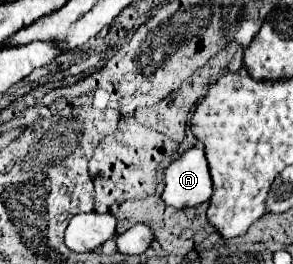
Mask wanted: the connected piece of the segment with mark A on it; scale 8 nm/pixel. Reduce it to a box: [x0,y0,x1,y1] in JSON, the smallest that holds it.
[163,147,213,209]

